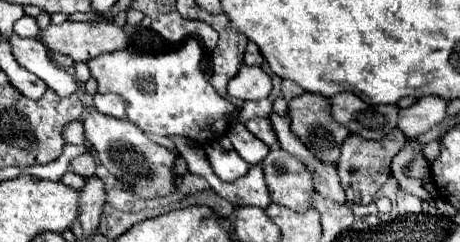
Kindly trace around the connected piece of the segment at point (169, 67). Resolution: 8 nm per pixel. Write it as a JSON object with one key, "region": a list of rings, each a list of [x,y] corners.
{"region":[[[186,41],[178,51],[164,55],[144,55],[128,50],[102,54],[88,61],[92,77],[98,81],[98,93],[116,93],[132,105],[132,123],[146,135],[182,135],[196,143],[206,143],[224,135],[228,113],[236,107],[218,97],[199,64],[203,48],[196,41]]]}

